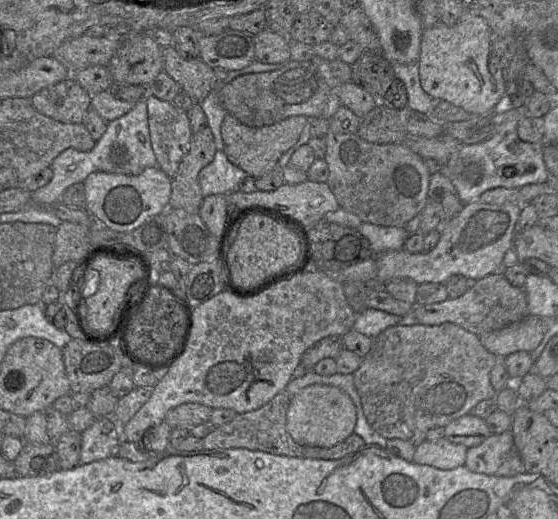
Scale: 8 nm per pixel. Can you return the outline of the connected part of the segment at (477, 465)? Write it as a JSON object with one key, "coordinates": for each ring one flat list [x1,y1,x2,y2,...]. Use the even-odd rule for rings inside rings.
{"coordinates":[[511,429,494,434,466,451,464,466,477,473,493,476,515,476,526,473,515,447]]}

